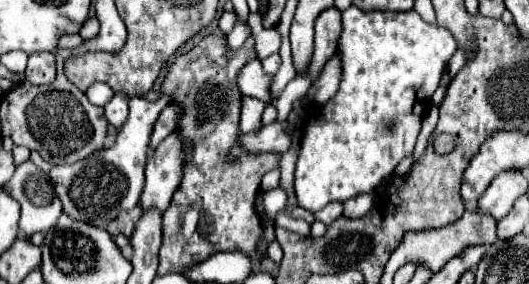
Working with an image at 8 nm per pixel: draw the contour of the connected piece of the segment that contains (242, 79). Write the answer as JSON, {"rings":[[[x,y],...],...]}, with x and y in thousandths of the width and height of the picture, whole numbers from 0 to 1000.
{"rings":[[[488,208],[473,215],[465,236],[457,236],[457,250],[450,257],[450,306],[457,320],[457,335],[469,342],[484,342],[499,363],[510,363],[510,313],[514,313],[514,285],[518,271],[499,257],[495,222]]]}

